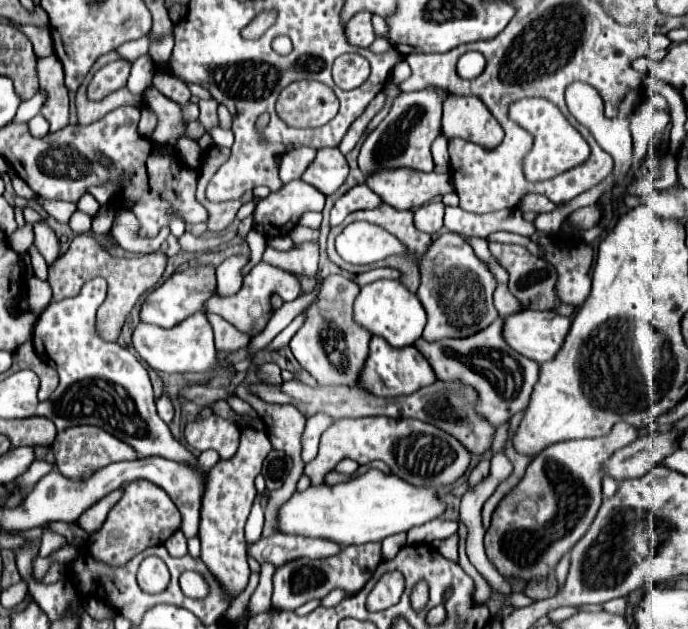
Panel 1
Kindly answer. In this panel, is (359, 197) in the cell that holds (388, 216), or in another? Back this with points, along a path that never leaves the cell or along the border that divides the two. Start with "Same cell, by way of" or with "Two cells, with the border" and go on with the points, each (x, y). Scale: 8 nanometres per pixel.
Two cells, with the border (346, 223), (348, 215), (352, 214), (354, 211), (359, 211), (362, 209), (375, 209), (376, 207), (380, 207), (380, 205), (383, 205), (385, 202)

